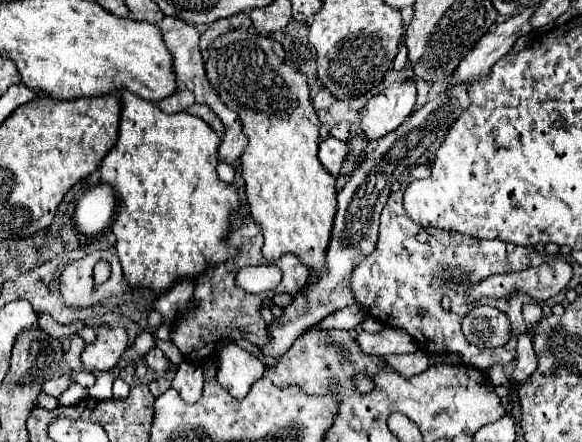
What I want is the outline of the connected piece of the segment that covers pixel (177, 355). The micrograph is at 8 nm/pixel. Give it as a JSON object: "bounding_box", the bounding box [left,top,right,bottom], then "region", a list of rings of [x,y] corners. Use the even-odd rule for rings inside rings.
{"bounding_box":[155,339,184,365],"region":[[[156,339],[155,346],[164,352],[170,362],[176,365],[179,365],[184,360],[184,356],[181,354],[179,349],[169,340],[162,341]]]}

